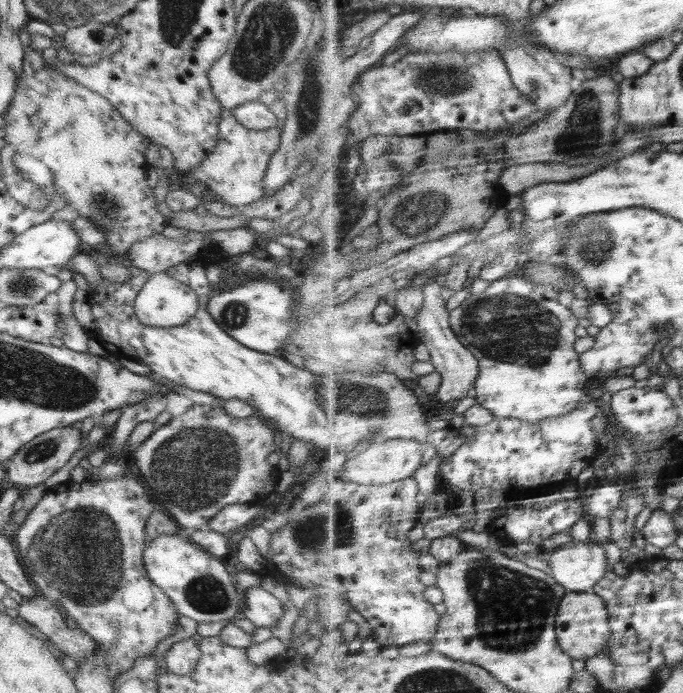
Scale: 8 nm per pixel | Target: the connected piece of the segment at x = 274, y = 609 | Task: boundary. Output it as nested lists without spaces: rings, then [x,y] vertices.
[[[260,586],[242,590],[246,606],[240,617],[247,618],[256,627],[270,627],[282,616],[282,602]]]

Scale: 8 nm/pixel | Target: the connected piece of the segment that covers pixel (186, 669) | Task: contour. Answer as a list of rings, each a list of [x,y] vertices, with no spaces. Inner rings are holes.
[[[197,639],[180,640],[168,647],[164,655],[166,669],[174,674],[188,675],[196,669],[200,659],[200,649]]]

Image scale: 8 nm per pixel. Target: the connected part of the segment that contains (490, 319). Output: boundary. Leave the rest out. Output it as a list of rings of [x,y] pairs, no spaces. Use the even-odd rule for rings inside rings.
[[[516,273],[511,274],[503,279],[496,280],[490,284],[486,291],[478,294],[471,294],[465,302],[459,307],[456,307],[451,312],[451,325],[454,332],[458,335],[458,338],[462,340],[462,344],[470,350],[476,359],[480,362],[480,376],[475,383],[475,390],[477,393],[477,402],[482,404],[485,408],[488,408],[494,412],[496,417],[504,418],[518,418],[525,422],[543,422],[544,420],[551,420],[558,416],[567,416],[568,413],[575,411],[576,408],[586,404],[586,401],[590,398],[590,390],[588,388],[588,380],[586,380],[586,374],[584,374],[583,368],[583,355],[576,351],[576,343],[579,342],[579,337],[576,335],[576,328],[580,326],[580,320],[578,316],[572,313],[572,310],[564,304],[560,304],[560,289],[556,289],[552,284],[540,284],[536,283],[532,277],[520,276]]]

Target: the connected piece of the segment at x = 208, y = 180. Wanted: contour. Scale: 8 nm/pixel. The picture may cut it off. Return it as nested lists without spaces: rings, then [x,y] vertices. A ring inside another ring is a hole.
[[[224,110],[218,130],[216,146],[198,167],[188,171],[187,179],[194,178],[198,188],[212,190],[223,203],[243,208],[265,195],[262,182],[272,154],[278,150],[281,129],[272,127],[263,131],[248,130],[237,121],[232,111]]]

